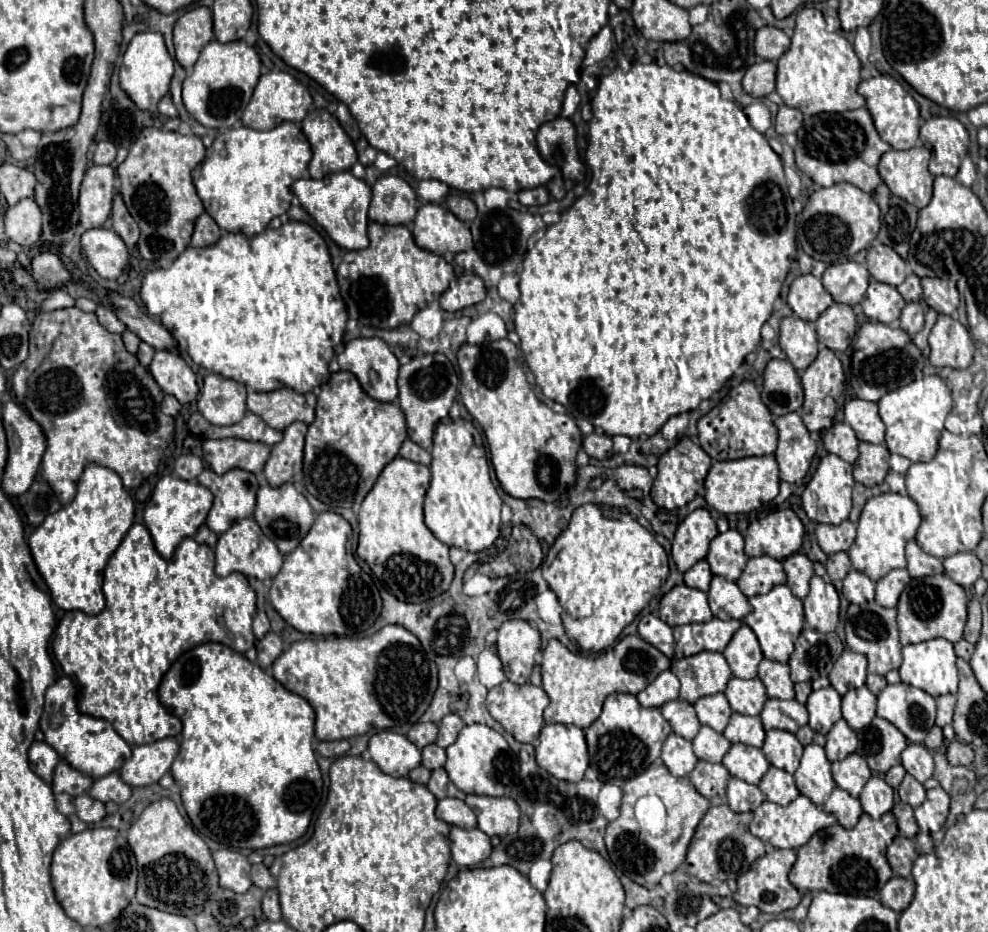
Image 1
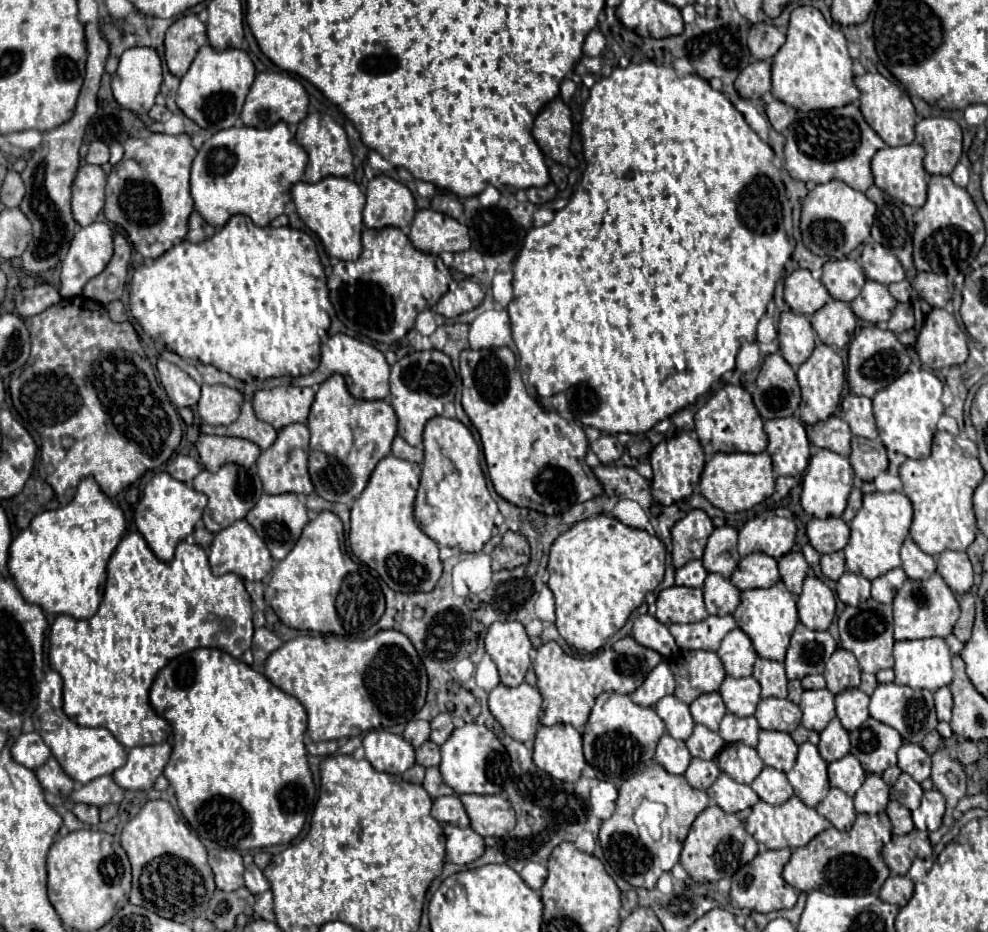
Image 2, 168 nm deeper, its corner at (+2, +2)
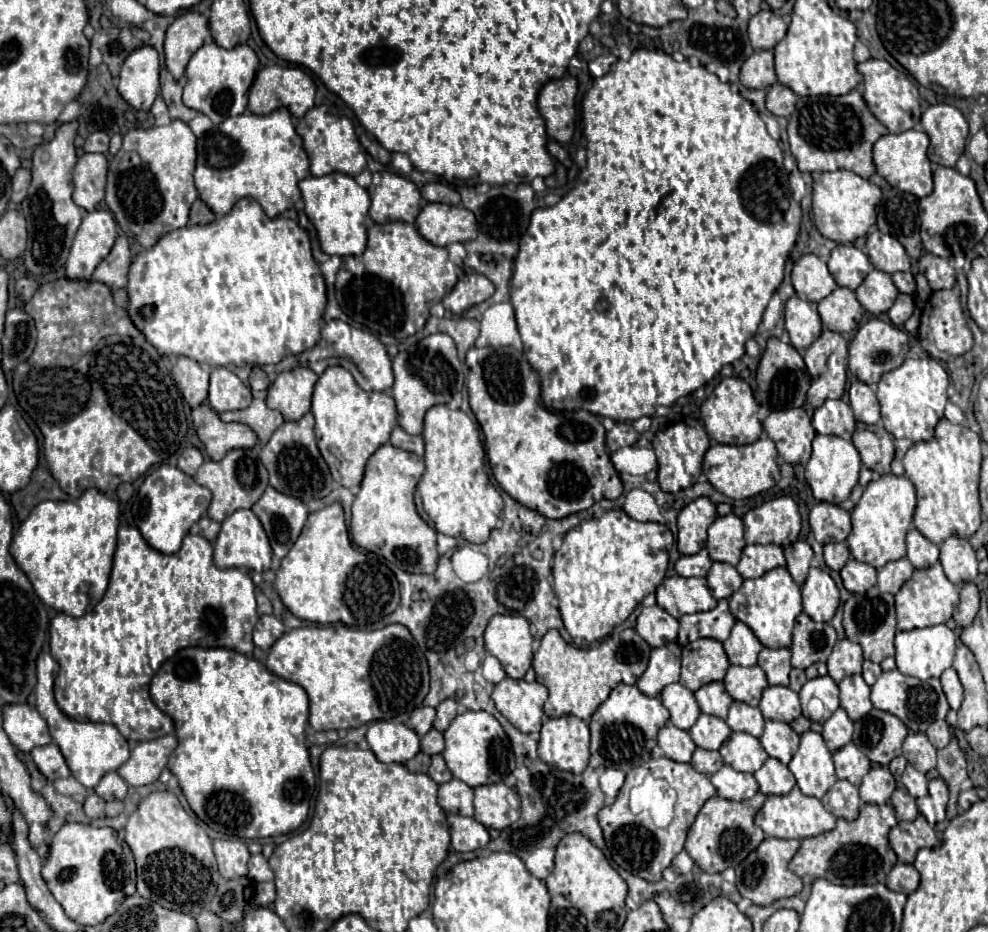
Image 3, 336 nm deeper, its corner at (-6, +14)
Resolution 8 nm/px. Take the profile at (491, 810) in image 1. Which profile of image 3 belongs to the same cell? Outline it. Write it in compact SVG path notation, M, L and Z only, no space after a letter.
M494 783L474 789L474 819L488 829L504 829L518 821L520 797L516 789Z

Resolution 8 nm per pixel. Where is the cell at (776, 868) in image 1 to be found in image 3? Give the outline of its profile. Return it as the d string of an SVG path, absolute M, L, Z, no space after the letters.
M768 837L736 867L736 887L742 897L750 899L754 905L770 905L776 899L792 897L802 891L802 881L788 869L790 859L798 851L800 841L796 839L774 839Z

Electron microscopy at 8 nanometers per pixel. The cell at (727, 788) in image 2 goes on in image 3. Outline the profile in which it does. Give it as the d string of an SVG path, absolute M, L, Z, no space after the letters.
M724 765L720 771L712 773L710 781L716 787L716 793L730 801L744 801L758 793L758 783L754 775L740 773L730 765Z

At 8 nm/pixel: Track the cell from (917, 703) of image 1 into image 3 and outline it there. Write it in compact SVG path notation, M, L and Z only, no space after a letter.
M898 669L894 671L886 671L882 673L876 683L872 685L872 705L880 711L892 713L896 717L900 717L904 721L904 725L908 725L908 729L912 731L920 731L924 733L932 721L944 719L946 713L950 711L950 705L946 701L946 695L942 691L942 685L938 679L928 679L928 681L920 681L916 677L908 677L902 675Z

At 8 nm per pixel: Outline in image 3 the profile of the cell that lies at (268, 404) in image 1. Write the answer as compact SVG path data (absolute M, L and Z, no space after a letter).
M296 367L292 371L282 371L276 381L268 387L266 405L284 415L286 421L298 421L310 411L312 391L318 375L308 367Z

